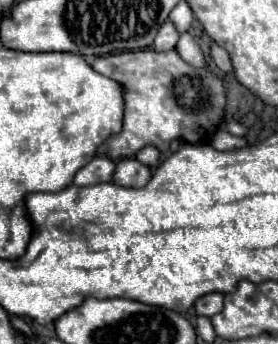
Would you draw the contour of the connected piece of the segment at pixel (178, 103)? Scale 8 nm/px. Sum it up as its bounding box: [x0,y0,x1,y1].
[92,48,226,160]

